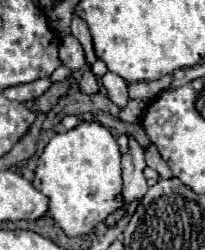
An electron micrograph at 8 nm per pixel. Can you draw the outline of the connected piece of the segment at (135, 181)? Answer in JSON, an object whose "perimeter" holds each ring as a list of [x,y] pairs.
{"perimeter":[[[130,137],[130,151],[126,155],[122,155],[122,181],[124,181],[122,205],[114,213],[110,213],[106,217],[104,227],[112,227],[116,221],[120,221],[126,215],[128,205],[132,201],[140,201],[144,197],[144,193],[148,191],[146,177],[142,173],[144,167],[146,167],[146,163],[144,163],[144,149],[136,143],[136,139]]]}

